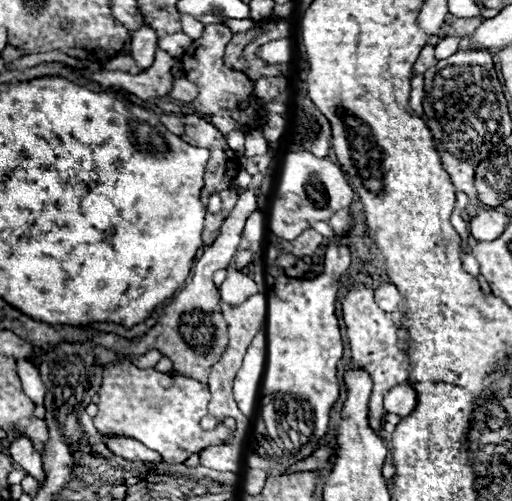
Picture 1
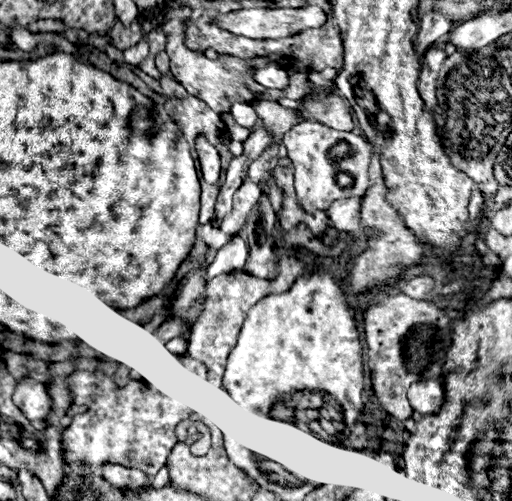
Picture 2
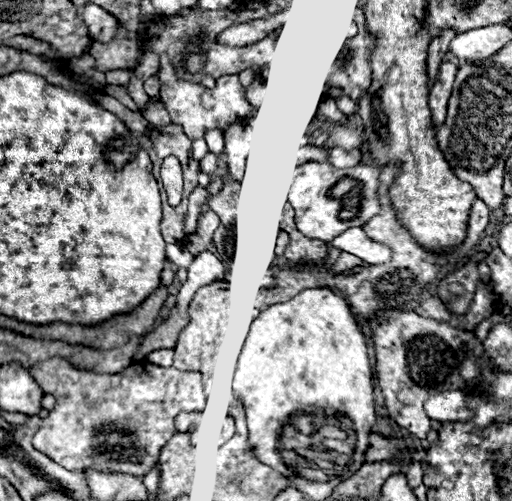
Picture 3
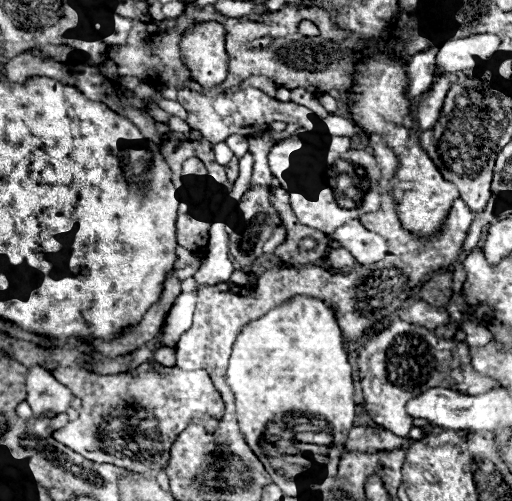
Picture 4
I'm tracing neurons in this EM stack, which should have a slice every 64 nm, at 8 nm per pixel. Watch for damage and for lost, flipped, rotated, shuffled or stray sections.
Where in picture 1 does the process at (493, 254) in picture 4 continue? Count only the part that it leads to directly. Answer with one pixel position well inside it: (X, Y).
(487, 225)

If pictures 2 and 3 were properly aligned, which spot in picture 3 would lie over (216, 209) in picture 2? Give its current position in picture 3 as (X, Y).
(181, 232)

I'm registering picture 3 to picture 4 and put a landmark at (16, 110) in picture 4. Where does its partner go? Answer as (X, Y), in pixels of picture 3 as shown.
(2, 108)

